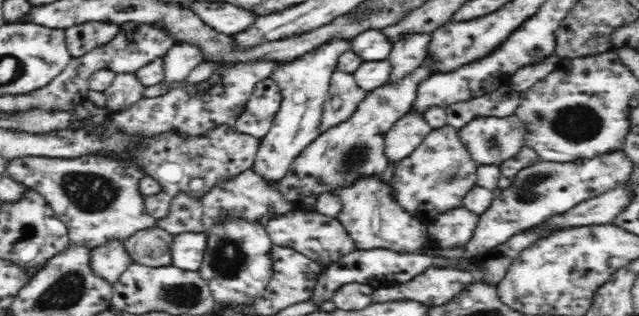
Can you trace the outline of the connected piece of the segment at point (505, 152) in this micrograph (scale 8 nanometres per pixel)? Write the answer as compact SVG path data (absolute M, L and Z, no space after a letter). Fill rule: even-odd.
M515 114L504 117L477 116L458 131L461 142L478 165L500 166L526 145L524 128Z

